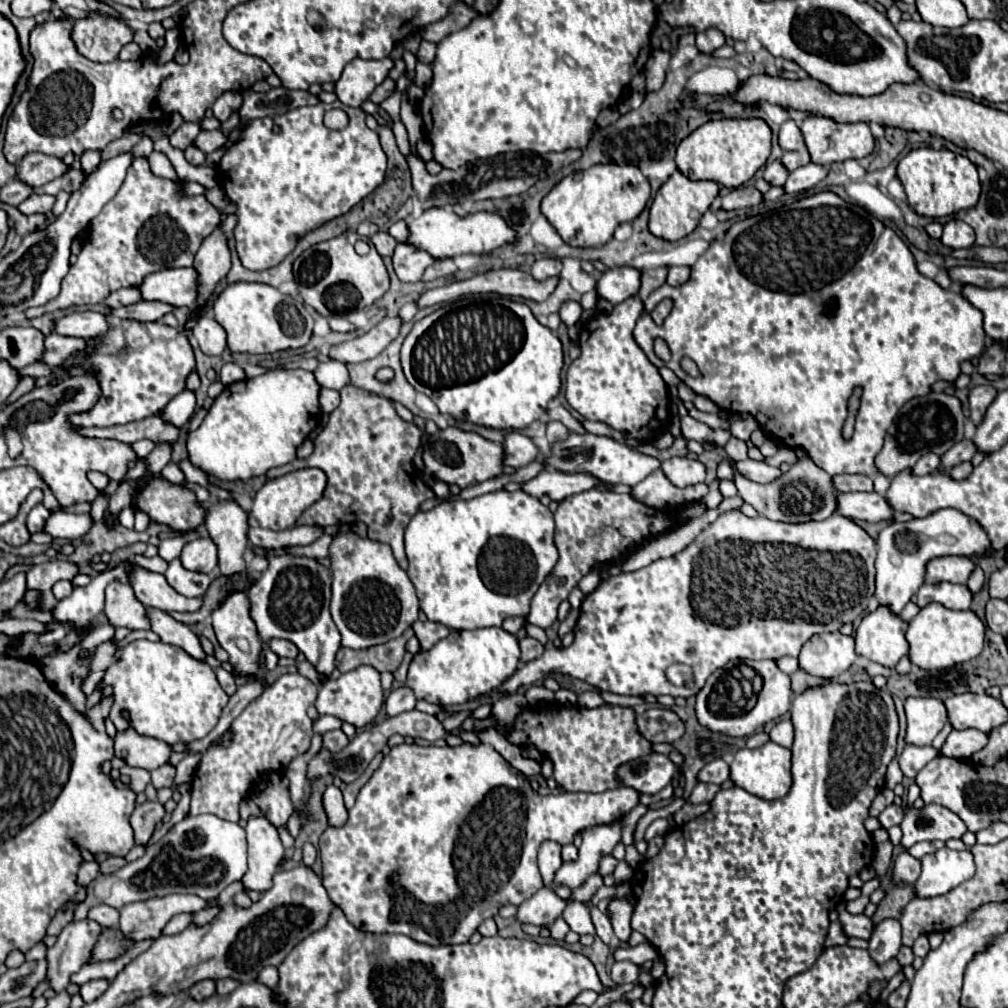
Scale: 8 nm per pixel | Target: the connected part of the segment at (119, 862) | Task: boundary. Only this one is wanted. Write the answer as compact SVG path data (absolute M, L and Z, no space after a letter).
M110 857L110 859L106 859L106 861L100 863L100 873L114 873L114 871L118 871L118 869L124 867L124 865L126 865L124 859L120 859L120 857Z

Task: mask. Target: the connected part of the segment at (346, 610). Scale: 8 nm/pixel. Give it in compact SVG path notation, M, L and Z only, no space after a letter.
M356 533L334 535L330 553L332 601L330 613L342 635L342 647L366 649L400 637L418 619L418 597L406 571L402 571L392 549L380 541Z

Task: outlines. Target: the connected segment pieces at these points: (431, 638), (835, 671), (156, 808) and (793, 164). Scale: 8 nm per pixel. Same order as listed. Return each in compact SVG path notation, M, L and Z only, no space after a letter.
M416 621L412 625L418 641L420 641L420 651L428 651L430 647L434 647L440 639L448 637L450 629L446 625L434 623L434 621Z
M822 633L810 637L798 655L800 669L820 679L834 679L844 673L854 661L854 639L842 633Z
M146 801L142 805L136 805L134 815L130 817L130 823L134 829L134 843L144 845L150 839L150 835L154 833L154 825L162 817L164 817L164 807L158 801L152 801L152 803Z
M786 151L782 157L780 157L780 163L788 169L788 171L794 171L806 163L810 163L810 155L808 151L804 153L798 153L798 151Z

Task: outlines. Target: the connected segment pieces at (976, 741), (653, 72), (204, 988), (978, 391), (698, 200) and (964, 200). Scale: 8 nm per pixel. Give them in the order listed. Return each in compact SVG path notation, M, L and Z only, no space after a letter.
M966 729L966 731L952 731L940 749L942 755L954 757L954 759L968 759L980 749L984 749L988 743L988 735L982 731Z
M656 51L652 55L652 59L648 59L648 63L646 63L646 91L656 91L662 87L668 65L670 65L668 51Z
M204 979L204 981L194 983L194 987L190 987L190 997L194 997L194 999L200 1001L200 999L206 999L206 997L214 995L214 991L216 991L216 981Z
M978 385L970 391L970 419L978 425L988 409L988 405L996 399L996 389L992 385Z
M674 171L674 175L658 189L652 207L650 207L650 231L656 237L662 237L666 241L680 241L682 237L690 235L704 211L710 207L712 199L718 195L718 183L714 181L692 181L686 179L680 171Z
M914 149L906 157L898 161L898 179L904 185L904 191L908 195L910 207L924 217L946 217L960 209L970 209L974 203L978 203L980 197L980 181L976 173L976 165L964 157L956 155L948 149Z

